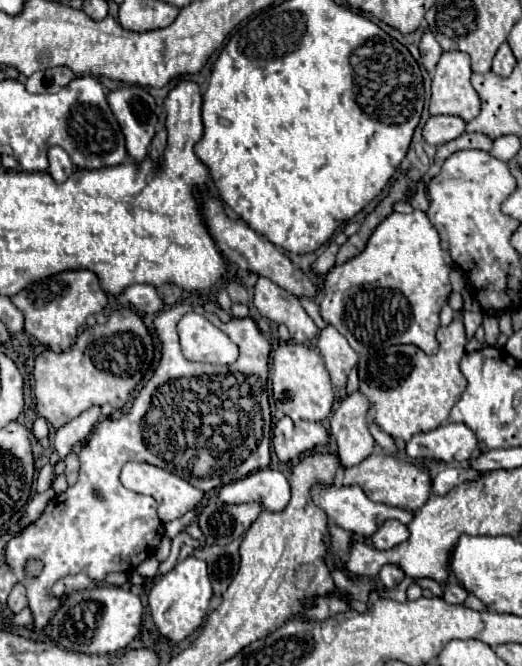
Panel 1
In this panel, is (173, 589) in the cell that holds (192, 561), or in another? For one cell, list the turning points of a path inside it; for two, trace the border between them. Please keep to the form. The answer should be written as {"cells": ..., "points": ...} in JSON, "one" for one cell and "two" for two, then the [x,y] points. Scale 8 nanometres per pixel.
{"cells":"one","points":[[189,587]]}

